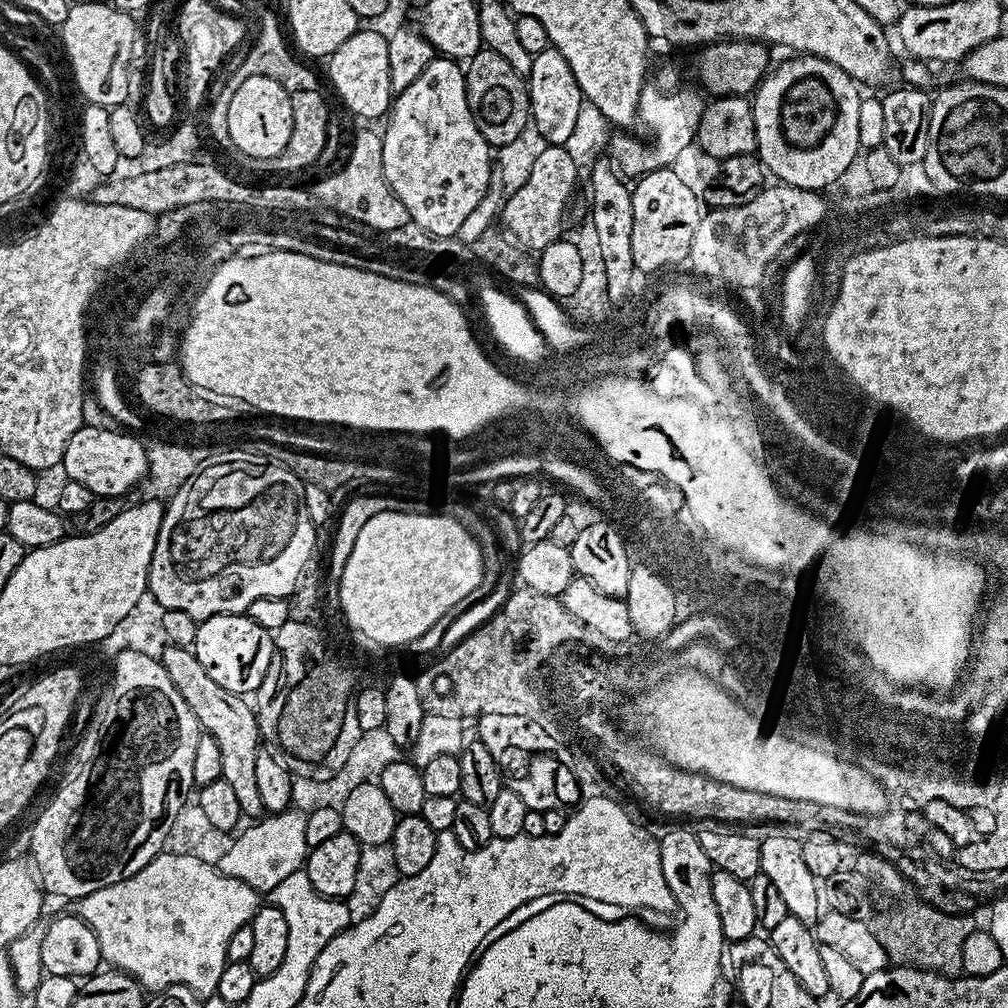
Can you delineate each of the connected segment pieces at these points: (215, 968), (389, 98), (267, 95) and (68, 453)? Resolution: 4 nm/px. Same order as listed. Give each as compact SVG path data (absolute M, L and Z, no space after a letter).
M166 850L138 874L73 901L70 910L96 932L101 959L107 965L135 977L145 991L157 992L170 985L182 984L205 998L216 993L218 980L228 963L230 938L235 930L251 923L261 906L261 893L248 884L223 875L213 865L192 855L176 855Z
M357 30L338 50L327 57L328 76L340 95L340 100L356 116L361 116L364 122L376 120L389 111L394 99L390 86L390 58L388 57L388 42L385 33L364 32Z
M265 76L240 81L228 111L228 139L239 155L256 159L272 159L290 142L290 94L278 82Z
M79 428L64 451L63 475L74 482L82 482L82 486L86 486L86 490L90 490L93 497L128 494L140 479L144 480L148 476L148 449L145 442L127 436L126 432Z

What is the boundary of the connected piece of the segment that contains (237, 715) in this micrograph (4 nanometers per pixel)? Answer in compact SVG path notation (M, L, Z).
M168 646L164 649L162 663L166 674L170 674L170 682L182 694L186 706L200 723L201 729L218 742L218 750L222 750L222 770L220 775L223 780L234 789L238 798L238 806L245 817L260 818L265 815L262 806L262 797L258 794L258 782L254 778L254 766L258 762L258 754L262 747L260 723L256 721L253 705L248 704L243 695L230 690L222 690L206 670L202 670L202 662L198 662L192 648L177 648Z

